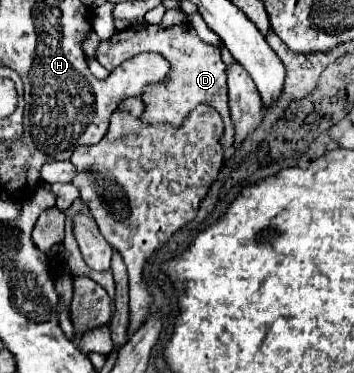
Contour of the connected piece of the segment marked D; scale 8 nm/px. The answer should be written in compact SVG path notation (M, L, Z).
M190 23L172 25L166 29L160 25L132 25L124 31L116 31L110 41L102 41L96 55L100 65L112 71L126 59L144 51L156 51L172 63L172 73L166 85L152 85L144 89L144 123L168 123L172 127L180 127L180 123L184 123L184 117L188 117L194 107L204 103L220 113L226 127L220 145L224 149L230 149L234 139L234 127L228 117L226 65L220 59L220 49L204 43Z

